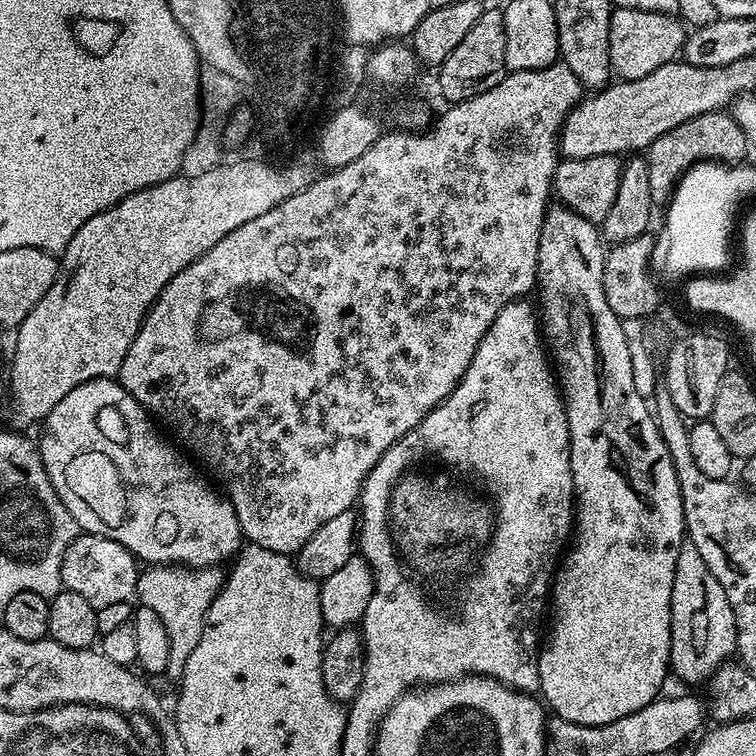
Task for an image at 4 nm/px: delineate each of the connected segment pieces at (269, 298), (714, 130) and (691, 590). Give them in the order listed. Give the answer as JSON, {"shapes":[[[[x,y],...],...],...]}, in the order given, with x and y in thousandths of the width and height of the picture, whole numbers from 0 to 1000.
{"shapes":[[[[741,82],[730,85],[726,90],[672,95],[664,103],[664,108],[659,108],[659,114],[643,119],[643,124],[632,124],[610,138],[589,142],[590,146],[578,156],[577,165],[574,165],[574,159],[570,168],[560,177],[541,177],[534,172],[520,173],[520,180],[505,177],[492,189],[489,198],[484,198],[484,204],[468,209],[468,214],[435,226],[431,230],[434,233],[415,243],[409,242],[399,253],[392,254],[390,258],[374,265],[368,272],[362,272],[362,278],[352,278],[352,283],[341,283],[341,288],[336,288],[331,294],[315,299],[315,304],[299,310],[299,315],[294,315],[294,320],[278,325],[278,331],[272,336],[267,336],[267,341],[262,341],[251,352],[241,356],[218,378],[212,393],[201,401],[201,407],[192,418],[190,427],[185,430],[172,463],[167,463],[167,474],[156,493],[156,507],[185,533],[192,546],[200,548],[213,562],[216,562],[214,560],[222,561],[224,569],[239,582],[237,586],[266,615],[270,612],[286,628],[287,636],[284,635],[284,639],[290,642],[295,655],[310,669],[310,680],[315,685],[317,702],[327,718],[340,720],[344,724],[351,724],[352,728],[390,733],[415,706],[415,701],[421,701],[421,696],[437,690],[437,685],[442,685],[447,680],[462,676],[475,663],[476,647],[481,644],[481,635],[485,634],[487,624],[491,623],[492,618],[505,606],[505,601],[511,601],[511,595],[516,595],[516,590],[521,590],[521,585],[526,585],[533,577],[542,574],[542,569],[548,569],[548,563],[553,563],[553,558],[558,558],[558,553],[563,553],[566,545],[574,544],[603,515],[603,507],[616,495],[616,489],[630,467],[630,460],[648,437],[653,421],[659,421],[659,415],[671,402],[684,401],[689,394],[697,393],[693,390],[702,381],[705,385],[710,380],[709,353],[712,352],[712,320],[714,319],[714,292],[717,290],[714,233],[712,229],[704,228],[704,206],[701,202],[693,201],[693,180],[698,185],[717,184],[720,180],[720,152],[725,148],[725,132],[751,132],[755,130],[757,122],[769,120],[769,116],[770,112],[765,108],[765,103],[759,103],[757,94],[747,90]]],[[[954,146],[939,151],[923,151],[923,156],[913,156],[913,161],[902,161],[902,167],[892,167],[881,177],[876,177],[854,198],[857,214],[857,239],[864,271],[878,272],[889,263],[890,249],[899,234],[914,225],[919,217],[931,213],[979,214],[992,201],[987,177],[978,169],[968,151]]],[[[913,717],[899,724],[892,759],[889,803],[889,843],[886,844],[886,889],[910,905],[935,901],[942,890],[974,862],[971,807],[960,791],[960,780],[939,759],[939,749]]]]}

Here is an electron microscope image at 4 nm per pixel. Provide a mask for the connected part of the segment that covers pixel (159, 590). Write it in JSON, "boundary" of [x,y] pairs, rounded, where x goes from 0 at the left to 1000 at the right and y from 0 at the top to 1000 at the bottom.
{"boundary":[[[196,749],[180,763],[179,792],[185,794],[184,798],[189,803],[204,807],[204,812],[209,812],[210,820],[220,827],[220,839],[225,839],[225,872],[220,874],[220,894],[221,898],[228,898],[228,902],[237,901],[251,865],[257,865],[257,854],[262,854],[262,848],[267,844],[270,819],[278,807],[278,796],[283,796],[283,791],[291,783],[299,766],[298,758],[295,755],[291,758],[291,755],[292,753],[286,749],[279,751]]]}

